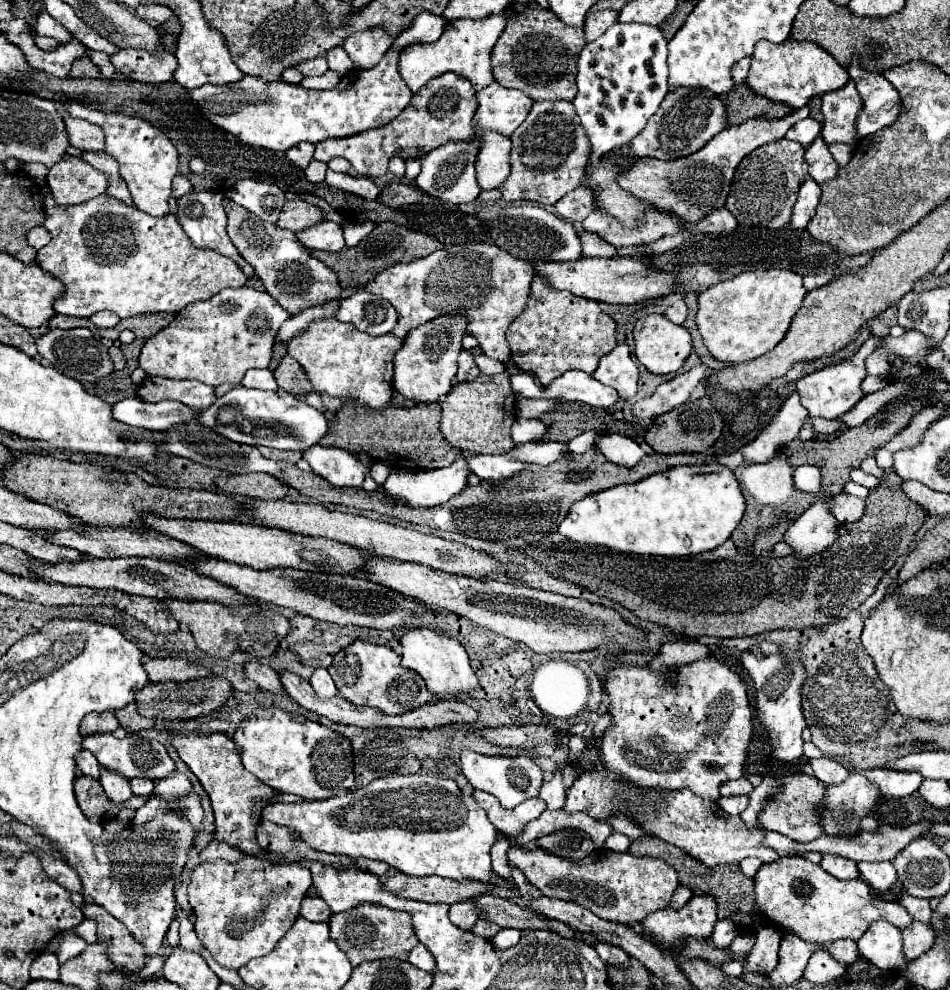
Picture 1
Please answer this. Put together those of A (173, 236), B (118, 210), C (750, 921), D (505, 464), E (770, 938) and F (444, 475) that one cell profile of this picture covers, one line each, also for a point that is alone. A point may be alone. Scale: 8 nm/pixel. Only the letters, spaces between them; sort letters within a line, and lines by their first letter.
A B
C
D
E
F

